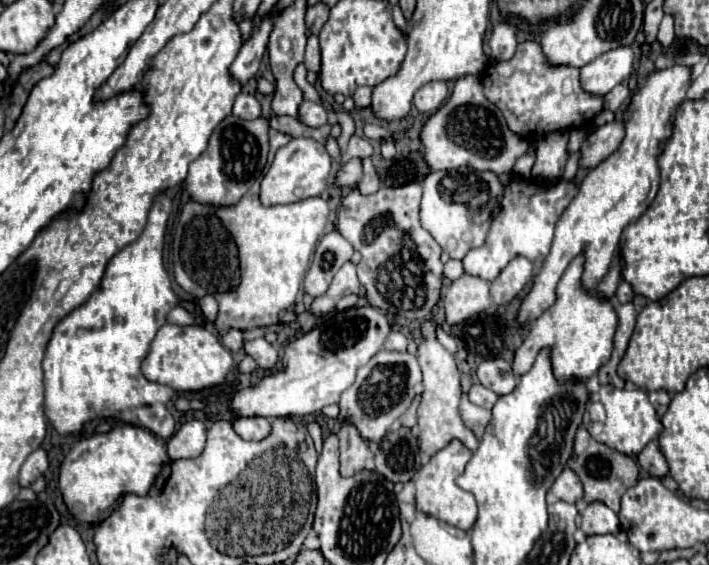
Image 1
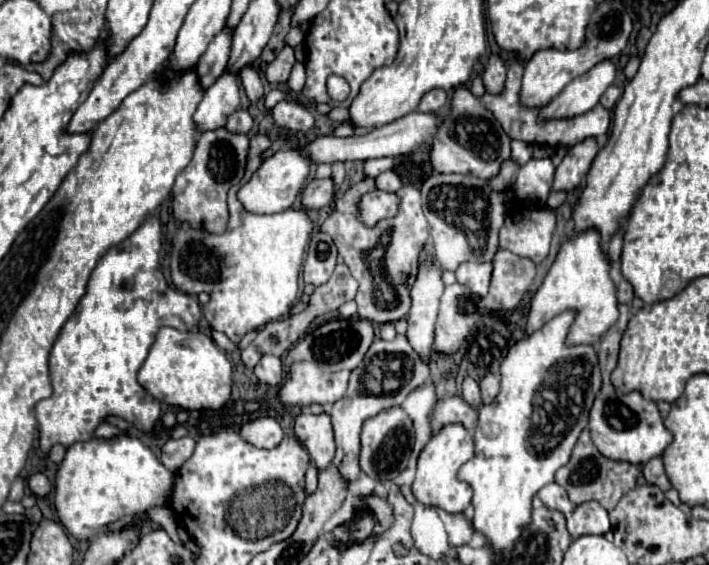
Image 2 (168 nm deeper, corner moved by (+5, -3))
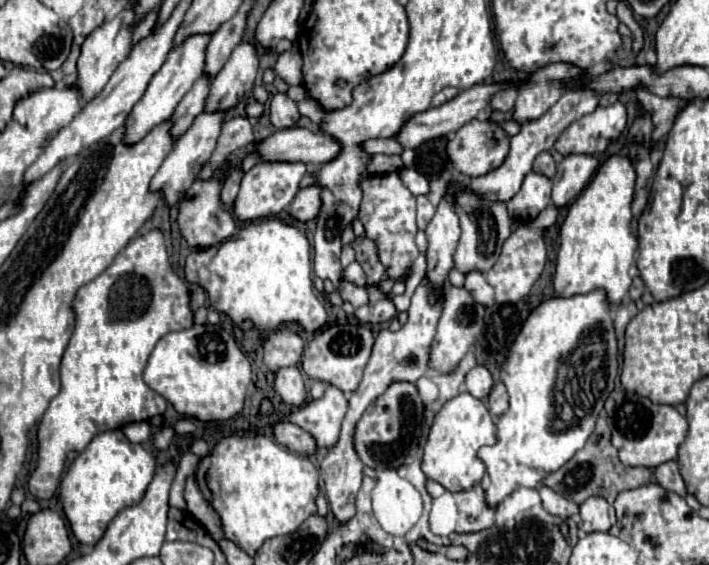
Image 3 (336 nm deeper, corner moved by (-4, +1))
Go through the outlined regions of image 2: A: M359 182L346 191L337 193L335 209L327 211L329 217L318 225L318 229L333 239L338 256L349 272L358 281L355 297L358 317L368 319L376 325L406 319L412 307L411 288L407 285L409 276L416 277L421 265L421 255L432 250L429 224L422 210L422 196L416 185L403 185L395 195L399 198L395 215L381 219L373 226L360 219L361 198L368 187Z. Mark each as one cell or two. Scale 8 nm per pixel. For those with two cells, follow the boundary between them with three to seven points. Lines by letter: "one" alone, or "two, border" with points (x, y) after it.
A: one

